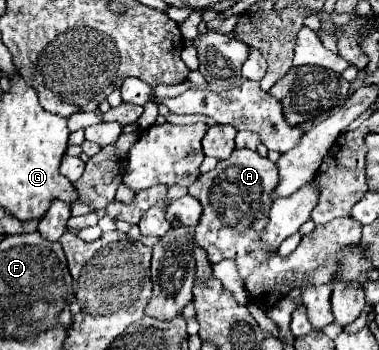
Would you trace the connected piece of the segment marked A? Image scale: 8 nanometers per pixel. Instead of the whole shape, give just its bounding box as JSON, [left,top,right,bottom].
[189,149,361,307]

